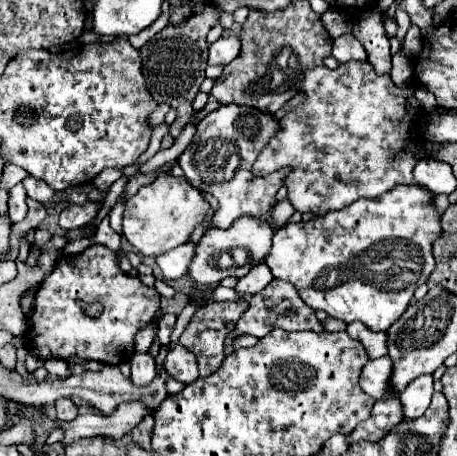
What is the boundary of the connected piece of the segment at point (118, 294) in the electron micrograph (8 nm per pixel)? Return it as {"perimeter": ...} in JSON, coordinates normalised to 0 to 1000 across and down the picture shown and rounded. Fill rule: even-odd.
{"perimeter":[[[197,539],[171,561],[136,566],[118,596],[101,605],[101,614],[83,627],[79,640],[79,675],[66,697],[66,724],[74,741],[57,746],[57,768],[88,785],[149,785],[171,781],[179,789],[210,789],[223,798],[267,798],[280,794],[293,776],[293,737],[298,728],[324,711],[341,680],[350,675],[350,645],[324,627],[315,627],[298,605],[280,605],[258,588],[258,561],[228,539]],[[179,662],[219,662],[228,684],[219,697],[193,697],[175,675]]]}

